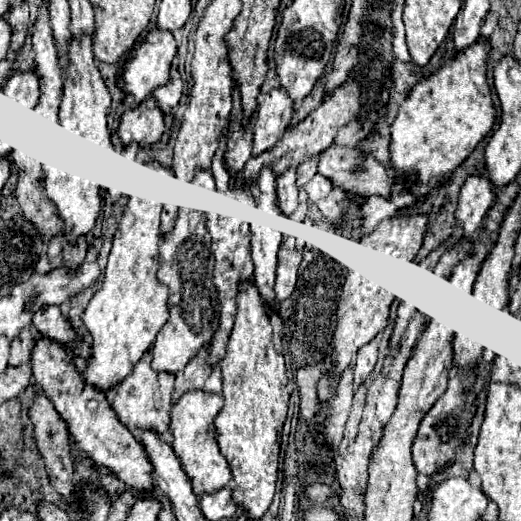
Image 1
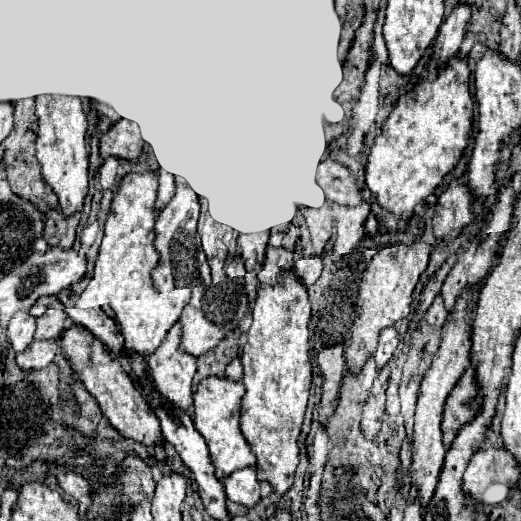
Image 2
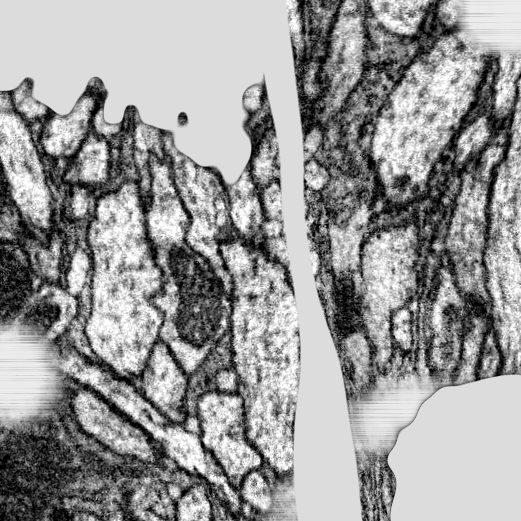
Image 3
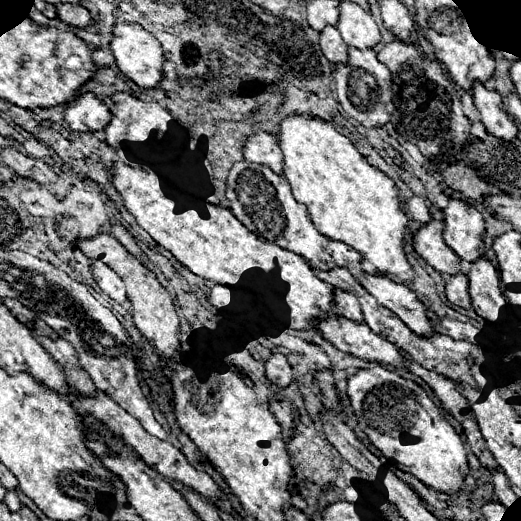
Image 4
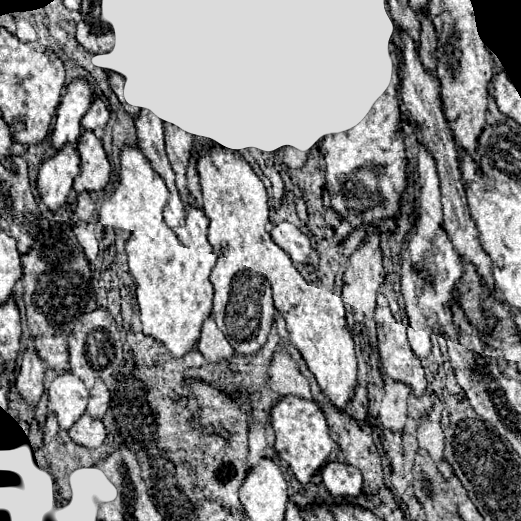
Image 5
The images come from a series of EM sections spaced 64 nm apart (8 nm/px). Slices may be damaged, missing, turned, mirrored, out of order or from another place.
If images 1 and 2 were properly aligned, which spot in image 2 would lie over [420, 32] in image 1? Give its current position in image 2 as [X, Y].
[402, 40]

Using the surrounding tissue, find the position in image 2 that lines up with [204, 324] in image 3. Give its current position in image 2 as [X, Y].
[226, 309]

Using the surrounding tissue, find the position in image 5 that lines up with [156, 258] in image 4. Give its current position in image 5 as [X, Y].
[363, 325]

